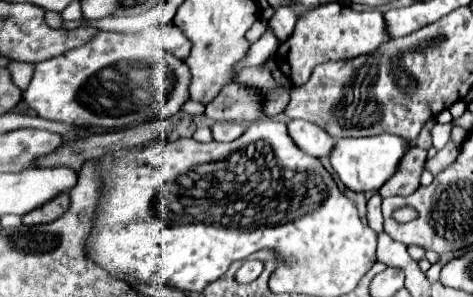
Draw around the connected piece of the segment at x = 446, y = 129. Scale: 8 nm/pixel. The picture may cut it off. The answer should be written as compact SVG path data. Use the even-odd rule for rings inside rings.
M446 123L446 125L436 125L434 129L432 129L432 139L434 139L434 147L440 151L446 143L448 143L448 139L450 139L450 133L452 133L452 129L454 129L454 125L452 123Z

